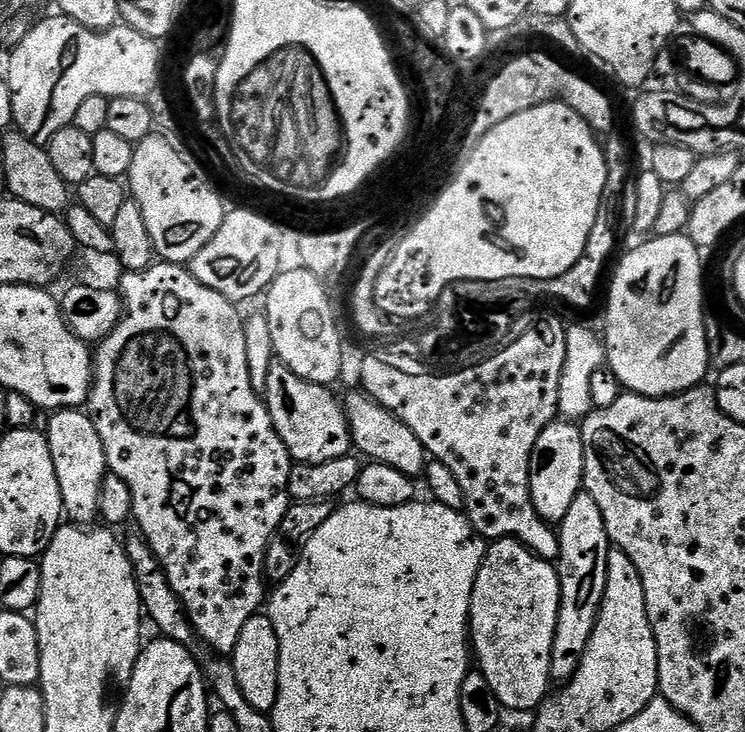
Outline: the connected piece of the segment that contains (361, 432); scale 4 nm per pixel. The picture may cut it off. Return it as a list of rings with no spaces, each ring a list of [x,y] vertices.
[[[355,391],[342,400],[344,413],[348,416],[348,425],[352,431],[353,445],[357,449],[361,448],[359,451],[365,457],[368,455],[369,461],[394,466],[394,470],[402,470],[402,474],[413,478],[423,477],[430,457],[425,452],[422,442],[414,438],[414,430],[410,430],[410,426],[403,424],[393,412],[387,412],[378,402],[365,396],[363,391]]]

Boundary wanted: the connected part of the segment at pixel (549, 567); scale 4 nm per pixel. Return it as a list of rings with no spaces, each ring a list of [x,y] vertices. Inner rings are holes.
[[[494,540],[487,545],[484,561],[472,591],[470,613],[470,648],[478,671],[498,694],[501,709],[528,712],[539,709],[549,695],[552,679],[552,651],[560,609],[560,574],[555,563],[537,556],[517,540]]]

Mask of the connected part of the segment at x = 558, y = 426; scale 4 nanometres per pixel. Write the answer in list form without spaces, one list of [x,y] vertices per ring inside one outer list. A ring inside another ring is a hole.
[[[557,418],[542,430],[542,434],[538,434],[538,442],[534,442],[534,454],[530,458],[528,485],[536,513],[549,524],[559,525],[584,487],[584,443],[575,423]]]

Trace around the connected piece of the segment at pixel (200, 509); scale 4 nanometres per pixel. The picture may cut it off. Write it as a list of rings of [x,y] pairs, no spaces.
[[[154,262],[141,272],[124,272],[118,291],[124,315],[120,317],[118,327],[95,349],[92,391],[88,393],[86,408],[98,430],[98,438],[102,438],[109,473],[122,478],[122,482],[130,486],[134,524],[140,527],[137,528],[139,535],[144,537],[158,558],[174,594],[178,594],[192,629],[213,653],[230,654],[238,642],[238,634],[242,634],[242,626],[246,626],[246,622],[250,622],[250,618],[261,611],[266,600],[264,557],[268,555],[269,543],[280,529],[290,503],[288,483],[294,461],[282,438],[278,438],[274,430],[268,405],[264,403],[261,393],[251,385],[246,362],[245,317],[236,309],[239,307],[233,301],[218,294],[218,290],[210,290],[210,286],[202,286],[202,282],[198,282],[198,278],[194,278],[185,265],[167,262]]]

